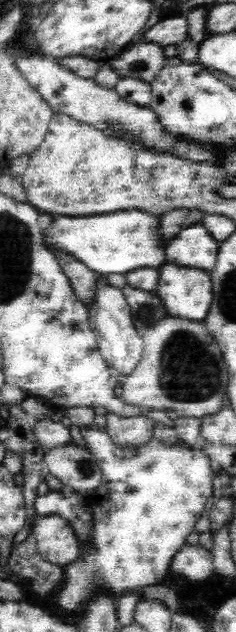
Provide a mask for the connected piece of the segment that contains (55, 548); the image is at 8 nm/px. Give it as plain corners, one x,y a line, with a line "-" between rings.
60,515
40,517
33,527
33,534
38,554
54,565
67,566
81,553
75,531

